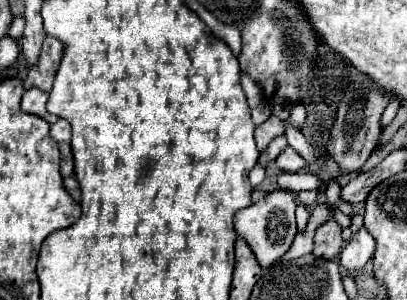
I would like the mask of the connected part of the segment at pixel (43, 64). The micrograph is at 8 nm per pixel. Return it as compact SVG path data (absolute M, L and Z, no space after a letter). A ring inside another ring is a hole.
M46 36L36 66L30 68L28 74L26 74L24 88L26 90L40 88L40 90L50 92L52 80L54 80L54 72L56 72L58 62L60 62L60 56L62 56L62 44L58 40L54 40L54 38L50 38L50 36Z

